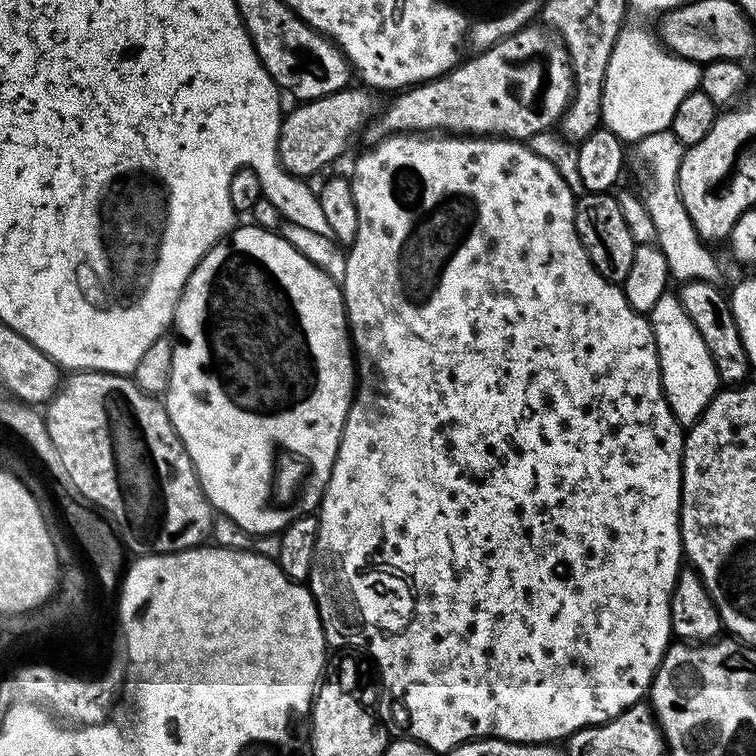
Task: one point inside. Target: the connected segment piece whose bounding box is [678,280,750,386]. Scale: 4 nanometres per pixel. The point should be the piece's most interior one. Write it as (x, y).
(706, 305)

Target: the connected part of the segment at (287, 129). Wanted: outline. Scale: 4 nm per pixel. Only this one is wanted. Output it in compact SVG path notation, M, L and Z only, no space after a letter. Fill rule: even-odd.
M349 86L317 100L297 103L297 108L281 119L276 153L280 156L280 164L290 175L297 178L314 175L319 168L334 163L351 146L352 139L365 131L374 116L373 93L367 87L359 87Z

